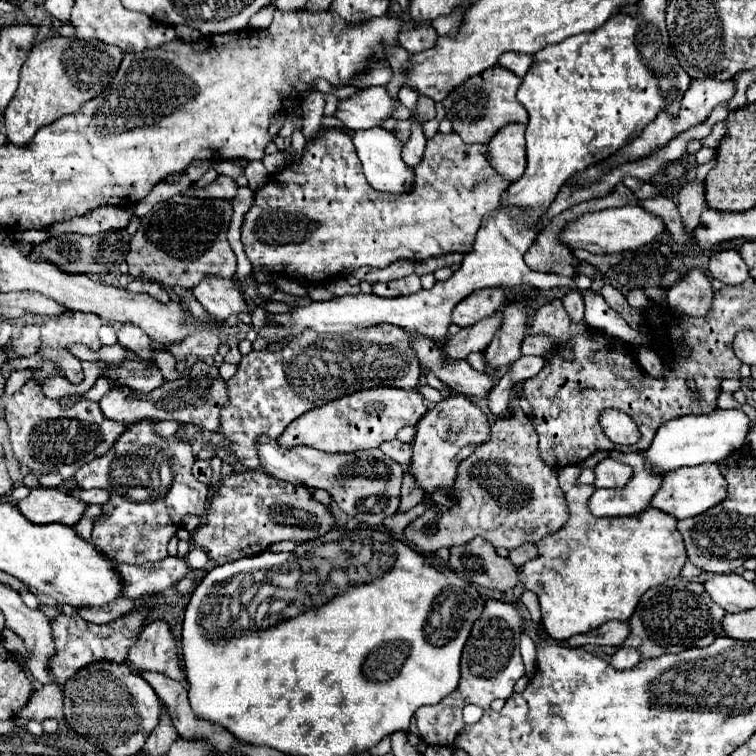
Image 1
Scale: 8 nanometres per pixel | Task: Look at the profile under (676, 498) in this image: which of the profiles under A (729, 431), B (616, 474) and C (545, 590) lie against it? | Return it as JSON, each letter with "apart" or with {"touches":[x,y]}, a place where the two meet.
{"A":{"touches":[690,465]},"B":"apart","C":{"touches":[664,511]}}

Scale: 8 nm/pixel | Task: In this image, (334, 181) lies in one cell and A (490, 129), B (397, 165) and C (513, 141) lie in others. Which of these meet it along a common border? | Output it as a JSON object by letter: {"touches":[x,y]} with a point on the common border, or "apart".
{"A":{"touches":[467,142]},"B":{"touches":[366,177]},"C":{"touches":[494,167]}}

